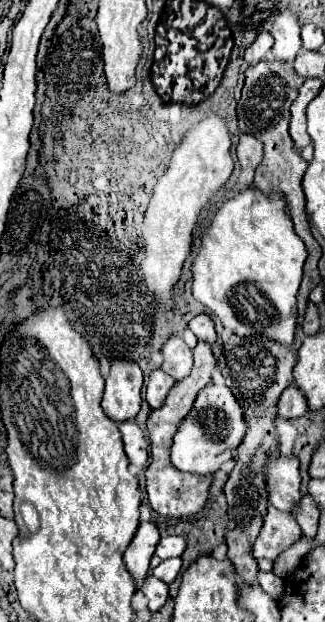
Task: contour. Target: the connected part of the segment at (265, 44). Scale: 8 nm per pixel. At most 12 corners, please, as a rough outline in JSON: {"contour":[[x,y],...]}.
{"contour":[[269,32],[259,34],[247,48],[245,62],[259,64],[273,44]]}

